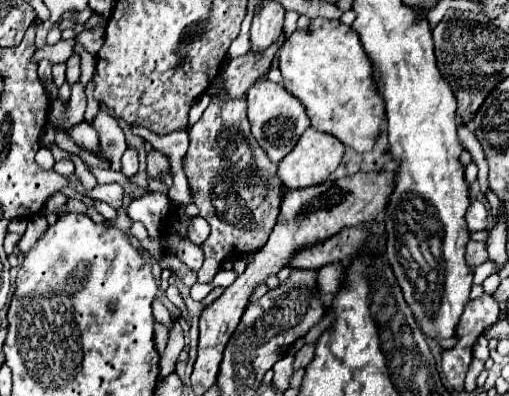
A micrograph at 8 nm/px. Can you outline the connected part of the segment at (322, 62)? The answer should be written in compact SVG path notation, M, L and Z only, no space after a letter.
M314 18L308 32L296 30L278 52L278 68L288 88L306 108L312 128L336 136L356 152L370 152L384 122L384 98L374 80L374 66L356 30L340 20Z

